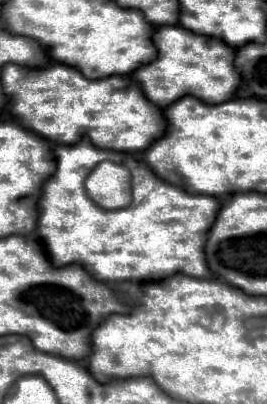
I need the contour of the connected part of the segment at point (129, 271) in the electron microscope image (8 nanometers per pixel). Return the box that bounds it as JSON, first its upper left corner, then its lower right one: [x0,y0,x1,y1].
[37,141,221,283]

